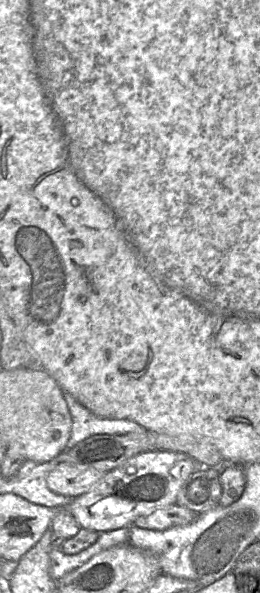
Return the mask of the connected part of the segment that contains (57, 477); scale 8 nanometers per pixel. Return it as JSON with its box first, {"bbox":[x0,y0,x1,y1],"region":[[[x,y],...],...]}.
{"bbox":[47,462,106,498],"region":[[[61,462],[47,476],[48,488],[69,498],[76,498],[94,487],[106,472]]]}

